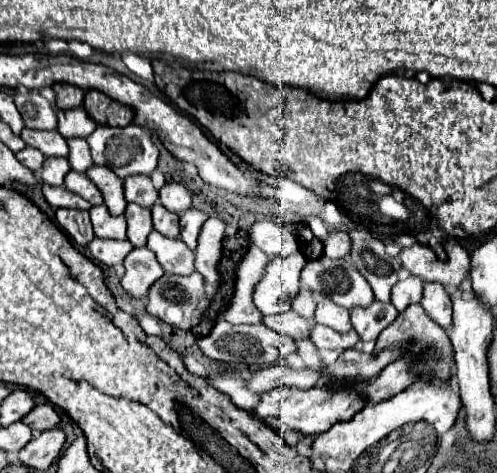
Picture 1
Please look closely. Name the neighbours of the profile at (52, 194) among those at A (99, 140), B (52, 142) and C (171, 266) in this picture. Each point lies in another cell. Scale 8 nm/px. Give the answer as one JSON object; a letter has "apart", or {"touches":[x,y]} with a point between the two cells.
{"A":"apart","B":"apart","C":"apart"}

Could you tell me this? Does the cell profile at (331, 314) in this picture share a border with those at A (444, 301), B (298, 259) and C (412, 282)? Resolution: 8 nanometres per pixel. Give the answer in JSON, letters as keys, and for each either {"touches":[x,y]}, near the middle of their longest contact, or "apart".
{"A":"apart","B":"apart","C":"apart"}

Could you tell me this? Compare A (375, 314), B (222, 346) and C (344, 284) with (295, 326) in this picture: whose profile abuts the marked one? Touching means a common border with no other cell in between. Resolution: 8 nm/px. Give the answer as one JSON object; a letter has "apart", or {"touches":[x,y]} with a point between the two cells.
{"A":"apart","B":{"touches":[276,332]},"C":"apart"}

